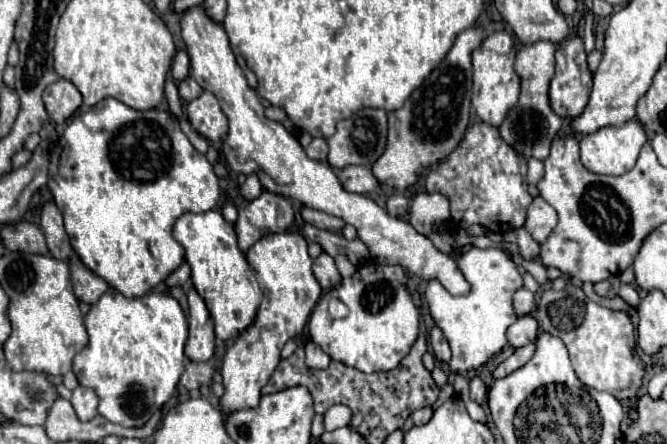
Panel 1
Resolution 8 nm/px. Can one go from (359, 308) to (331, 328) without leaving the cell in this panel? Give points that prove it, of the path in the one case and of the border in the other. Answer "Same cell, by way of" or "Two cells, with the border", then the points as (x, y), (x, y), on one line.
Same cell, by way of (338, 332)

